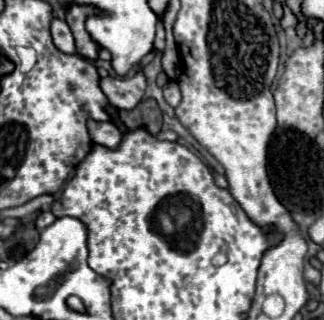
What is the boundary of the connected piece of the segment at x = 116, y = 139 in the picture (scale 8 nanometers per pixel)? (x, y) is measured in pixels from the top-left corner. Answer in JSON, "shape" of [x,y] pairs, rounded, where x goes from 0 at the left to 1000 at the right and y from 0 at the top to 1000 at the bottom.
{"shape":[[[272,381],[272,400],[278,400],[278,425],[296,450],[309,456],[333,456],[333,463],[358,463],[370,456],[370,406],[346,388],[346,381]]]}

